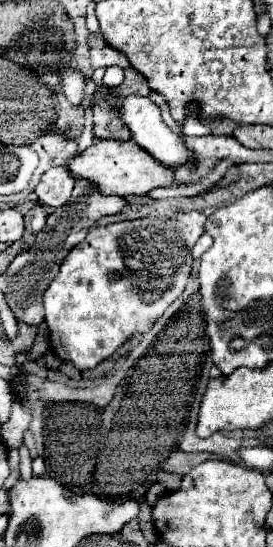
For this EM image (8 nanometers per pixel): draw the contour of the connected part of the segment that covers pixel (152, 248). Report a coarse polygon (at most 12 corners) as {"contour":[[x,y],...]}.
{"contour":[[201,211],[91,229],[43,293],[81,371],[185,289]]}

